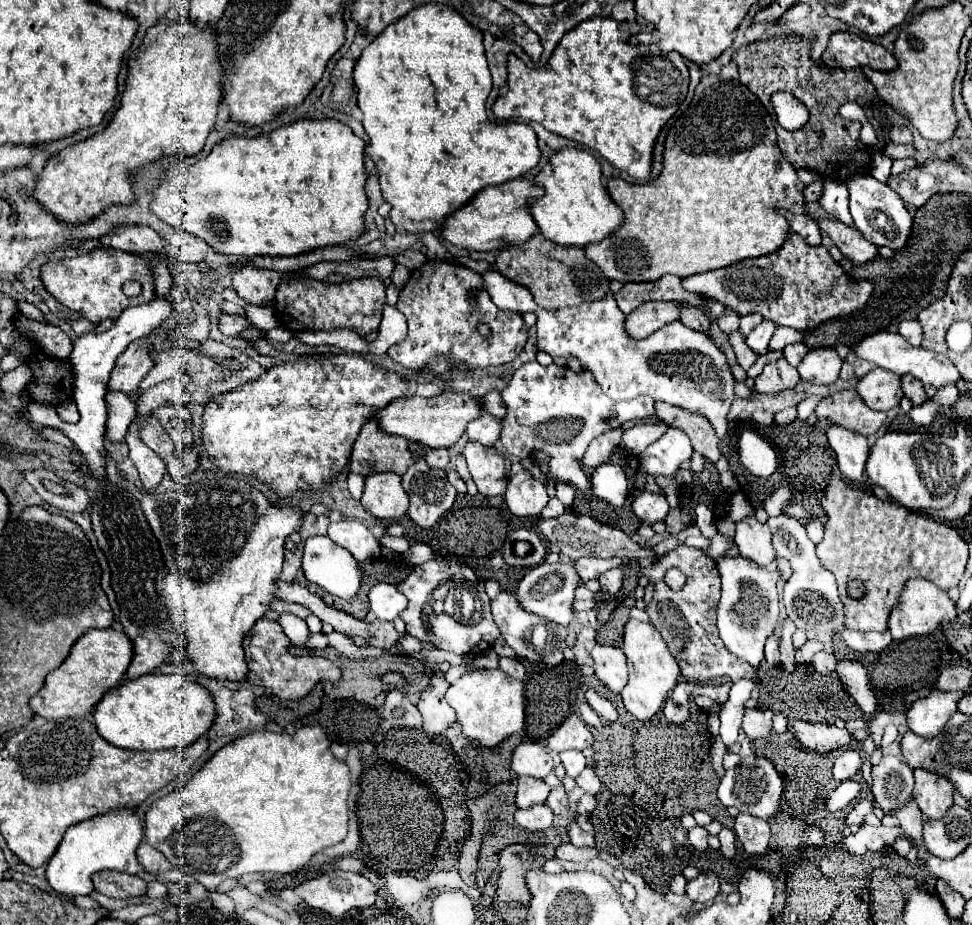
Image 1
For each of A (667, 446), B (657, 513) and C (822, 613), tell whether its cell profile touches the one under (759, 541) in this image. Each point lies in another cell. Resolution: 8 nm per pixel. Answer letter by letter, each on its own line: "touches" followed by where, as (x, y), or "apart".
A: apart
B: apart
C: touches (771, 537)

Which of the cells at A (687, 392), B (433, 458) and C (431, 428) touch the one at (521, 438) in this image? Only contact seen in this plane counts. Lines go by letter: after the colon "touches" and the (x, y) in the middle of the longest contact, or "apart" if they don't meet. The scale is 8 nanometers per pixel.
A: touches (611, 397)
B: apart
C: touches (505, 404)

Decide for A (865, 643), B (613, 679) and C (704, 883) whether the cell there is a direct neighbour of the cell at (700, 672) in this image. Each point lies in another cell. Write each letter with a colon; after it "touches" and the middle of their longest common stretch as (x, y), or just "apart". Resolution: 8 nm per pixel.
A: apart
B: apart
C: apart

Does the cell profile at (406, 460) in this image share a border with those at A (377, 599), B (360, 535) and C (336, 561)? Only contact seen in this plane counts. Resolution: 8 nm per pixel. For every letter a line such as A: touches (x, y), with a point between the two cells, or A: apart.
A: apart
B: apart
C: apart

